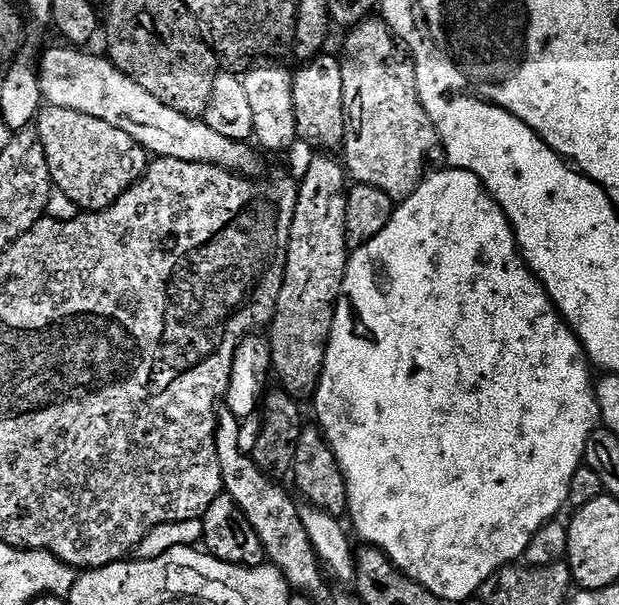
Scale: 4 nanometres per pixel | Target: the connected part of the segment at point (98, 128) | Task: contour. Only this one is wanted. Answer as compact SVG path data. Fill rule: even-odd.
M48 105L42 106L40 115L35 120L35 130L41 139L43 153L47 157L49 172L53 178L53 186L61 191L71 202L85 213L107 209L131 185L139 182L145 174L151 159L144 147L140 147L123 129L115 129L115 125L107 125L107 121L99 121L99 117L87 117L87 113L75 113L75 109L59 109Z

